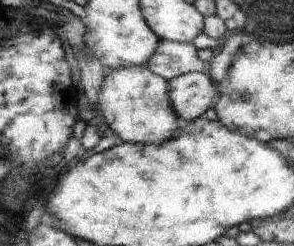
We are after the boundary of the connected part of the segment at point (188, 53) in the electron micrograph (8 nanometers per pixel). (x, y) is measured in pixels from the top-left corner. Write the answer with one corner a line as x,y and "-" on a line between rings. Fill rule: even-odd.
159,40
158,52
148,61
148,68
169,81
187,72
208,75
209,62
202,62
192,43

